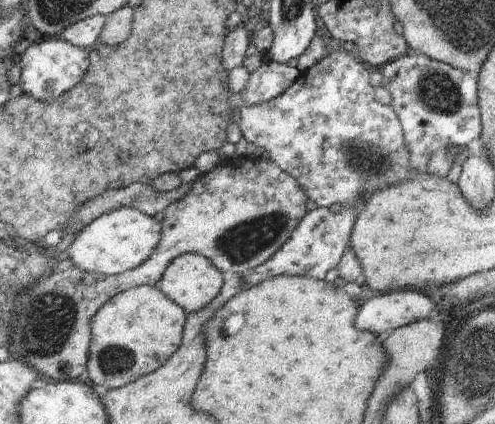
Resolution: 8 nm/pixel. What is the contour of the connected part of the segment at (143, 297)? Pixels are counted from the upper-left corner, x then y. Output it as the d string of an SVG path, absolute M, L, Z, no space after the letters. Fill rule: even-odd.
M142 285L113 296L97 310L90 325L89 379L114 390L154 372L179 349L187 316L156 286Z

